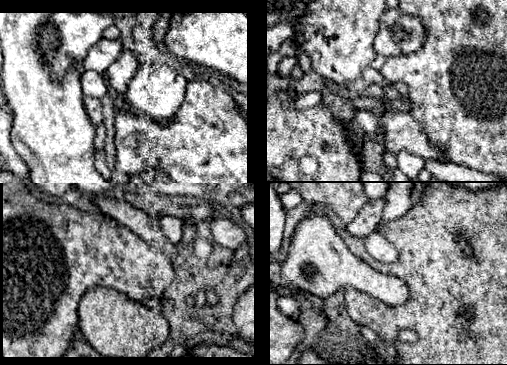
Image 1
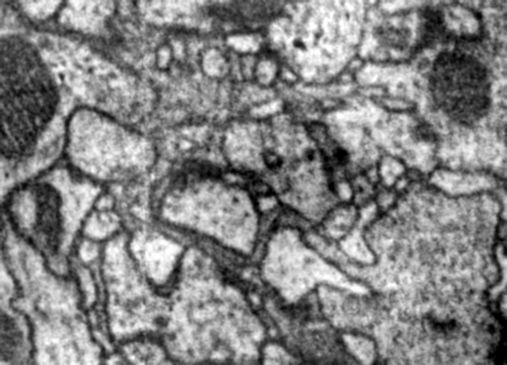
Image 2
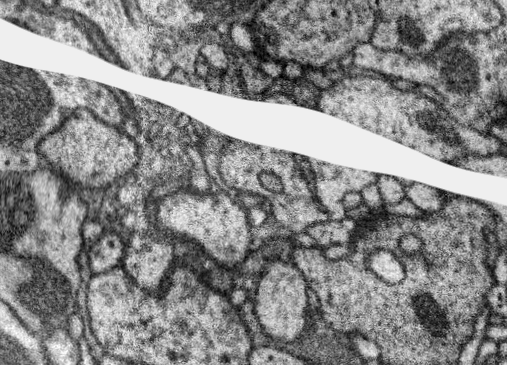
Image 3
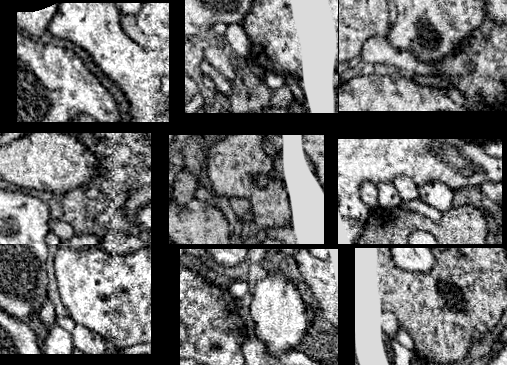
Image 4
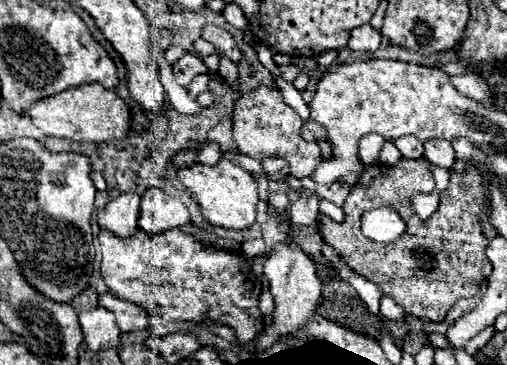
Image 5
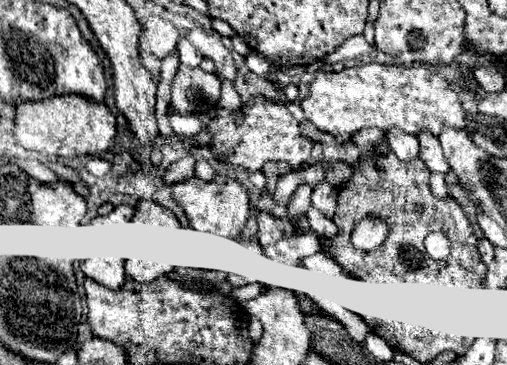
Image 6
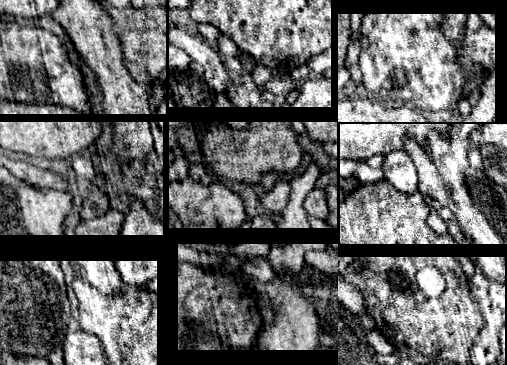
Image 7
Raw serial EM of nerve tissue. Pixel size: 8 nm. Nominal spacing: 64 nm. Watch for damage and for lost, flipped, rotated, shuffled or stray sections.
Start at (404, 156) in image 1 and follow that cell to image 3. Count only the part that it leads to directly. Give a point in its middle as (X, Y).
(392, 191)

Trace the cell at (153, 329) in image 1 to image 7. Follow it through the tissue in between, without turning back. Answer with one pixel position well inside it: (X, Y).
(53, 133)

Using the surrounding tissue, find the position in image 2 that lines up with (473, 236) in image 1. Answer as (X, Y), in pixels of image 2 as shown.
(448, 241)

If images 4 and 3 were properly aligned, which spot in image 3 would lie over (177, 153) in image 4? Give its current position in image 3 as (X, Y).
(193, 152)

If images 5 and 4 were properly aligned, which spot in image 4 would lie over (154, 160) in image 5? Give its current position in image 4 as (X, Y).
(114, 202)

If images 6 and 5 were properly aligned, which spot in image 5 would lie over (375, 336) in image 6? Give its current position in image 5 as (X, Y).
(388, 293)

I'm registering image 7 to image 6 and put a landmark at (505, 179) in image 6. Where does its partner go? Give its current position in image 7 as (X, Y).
(503, 208)

